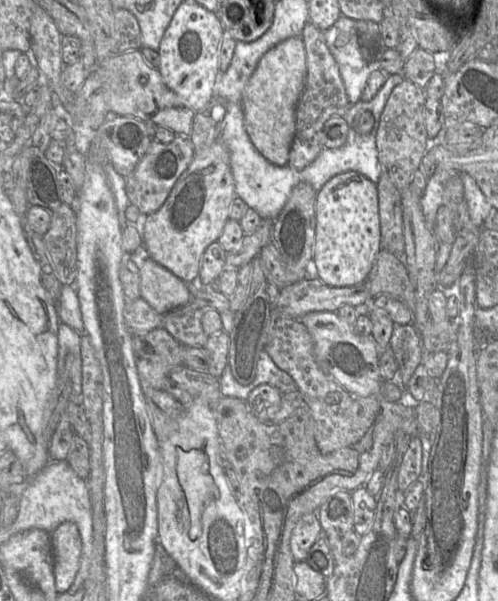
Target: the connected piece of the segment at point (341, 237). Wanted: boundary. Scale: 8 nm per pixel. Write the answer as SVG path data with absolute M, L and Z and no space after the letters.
M356 171L335 175L317 192L312 262L318 279L330 287L363 284L381 248L377 184Z

